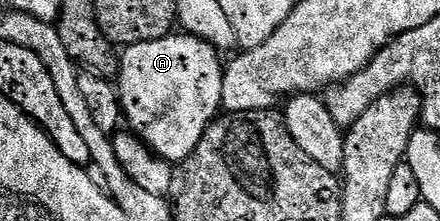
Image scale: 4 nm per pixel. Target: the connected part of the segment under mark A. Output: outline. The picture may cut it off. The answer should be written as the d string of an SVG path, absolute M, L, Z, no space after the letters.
M175 32L160 40L132 44L121 51L116 85L122 101L124 122L159 158L177 164L190 155L200 144L211 122L219 117L224 92L224 62L220 51L194 34Z

